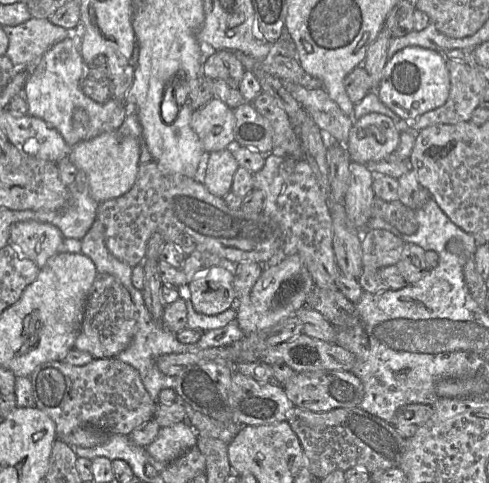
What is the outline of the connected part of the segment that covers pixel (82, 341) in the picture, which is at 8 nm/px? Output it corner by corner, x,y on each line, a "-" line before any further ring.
97,273
86,300
81,330
74,349
89,352
94,359
113,358
131,343
138,312
129,291
114,276

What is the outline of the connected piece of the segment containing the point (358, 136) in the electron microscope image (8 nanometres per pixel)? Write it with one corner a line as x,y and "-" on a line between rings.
368,113
349,132
346,149
352,162
374,163
394,153
400,142
400,131
394,121
381,113

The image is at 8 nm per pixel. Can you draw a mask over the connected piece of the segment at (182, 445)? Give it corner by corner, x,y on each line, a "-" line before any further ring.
182,421
160,428
157,437
146,450
155,460
170,463
195,446
197,436
192,426

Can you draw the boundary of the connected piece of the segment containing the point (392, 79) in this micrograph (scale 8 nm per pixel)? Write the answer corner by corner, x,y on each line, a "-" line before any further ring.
407,46
390,57
376,90
380,101
410,123
445,104
450,93
450,75
444,54
419,46

